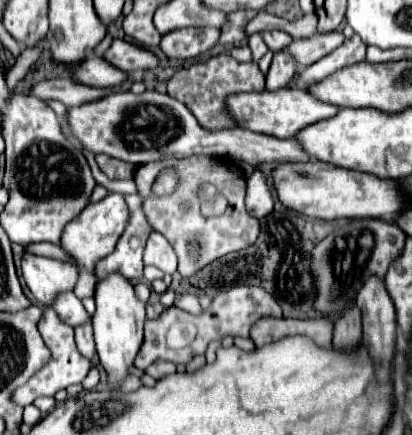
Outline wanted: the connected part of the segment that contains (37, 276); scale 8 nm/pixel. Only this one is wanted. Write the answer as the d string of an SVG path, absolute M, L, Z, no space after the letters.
M27 251L23 253L21 271L27 287L31 289L41 307L49 307L51 301L57 297L57 293L73 291L77 281L75 265L51 257L33 255Z

